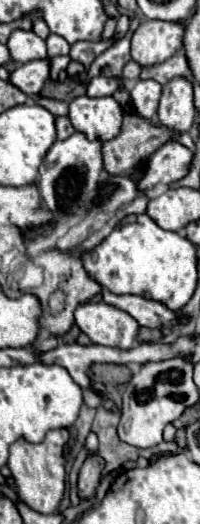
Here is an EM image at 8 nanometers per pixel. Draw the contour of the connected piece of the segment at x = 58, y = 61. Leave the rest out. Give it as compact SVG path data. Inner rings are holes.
M56 56L50 59L50 79L52 81L58 81L58 76L61 70L65 70L69 62L71 61L70 56Z

